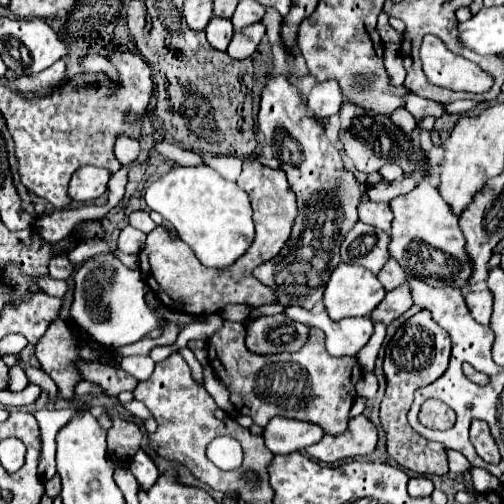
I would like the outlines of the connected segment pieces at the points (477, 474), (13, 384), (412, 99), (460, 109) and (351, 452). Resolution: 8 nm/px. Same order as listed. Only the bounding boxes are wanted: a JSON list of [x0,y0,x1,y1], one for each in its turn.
[[469,467,501,493],[9,367,29,391],[405,93,445,117],[445,99,477,113],[305,415,377,463]]

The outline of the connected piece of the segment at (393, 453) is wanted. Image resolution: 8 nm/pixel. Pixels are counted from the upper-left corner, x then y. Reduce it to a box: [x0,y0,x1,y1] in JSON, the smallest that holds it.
[379,311,451,475]

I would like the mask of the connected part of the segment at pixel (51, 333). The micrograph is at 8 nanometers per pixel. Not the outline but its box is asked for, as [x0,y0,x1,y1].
[35,319,81,399]

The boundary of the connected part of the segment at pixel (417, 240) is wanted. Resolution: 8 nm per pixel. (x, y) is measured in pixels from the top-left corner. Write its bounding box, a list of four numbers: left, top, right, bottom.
[391,177,471,265]

